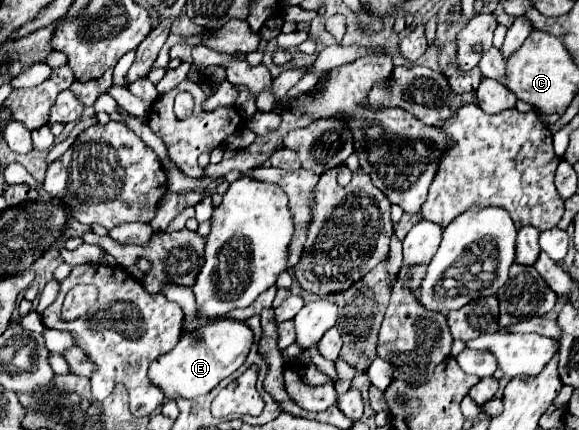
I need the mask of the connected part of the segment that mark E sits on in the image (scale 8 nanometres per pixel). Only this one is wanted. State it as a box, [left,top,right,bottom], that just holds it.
[148,317,254,399]

